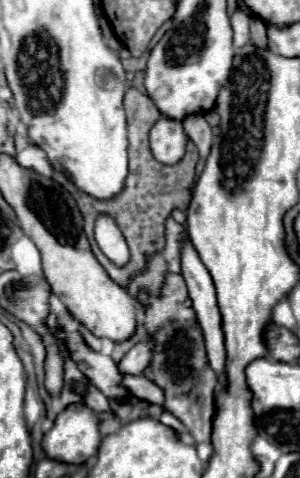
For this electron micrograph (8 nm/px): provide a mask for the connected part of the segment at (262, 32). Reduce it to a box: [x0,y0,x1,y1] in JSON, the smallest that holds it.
[250,16,266,48]

